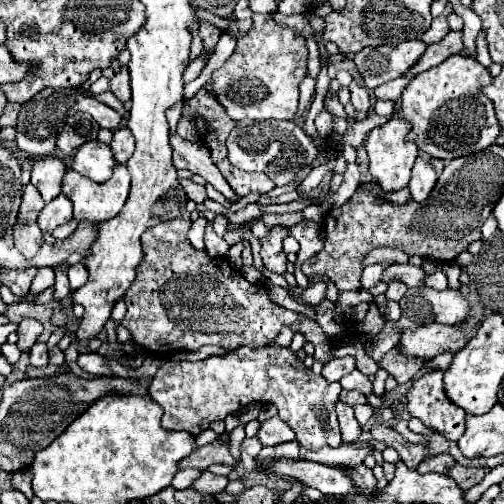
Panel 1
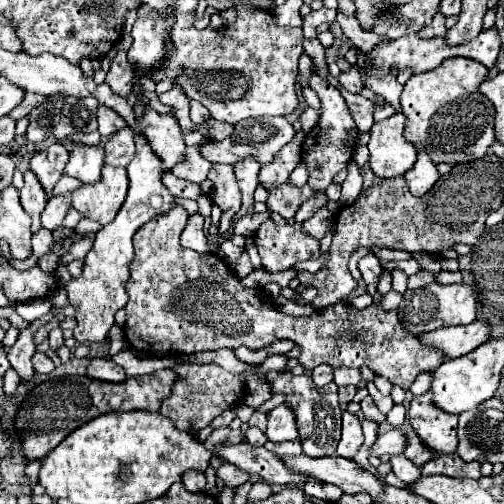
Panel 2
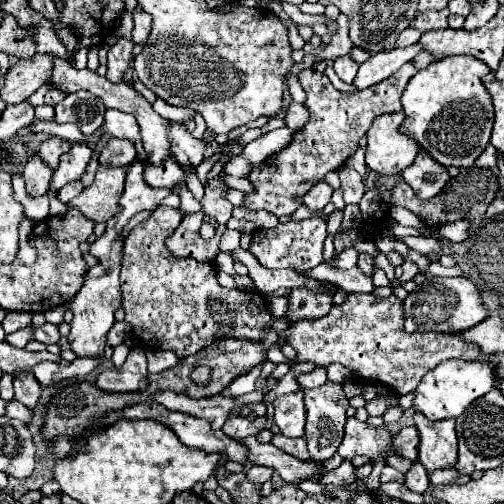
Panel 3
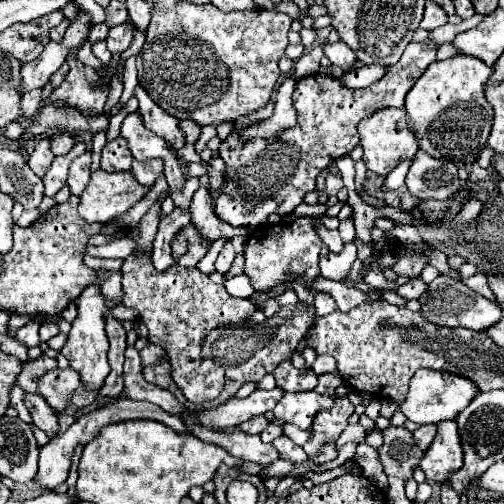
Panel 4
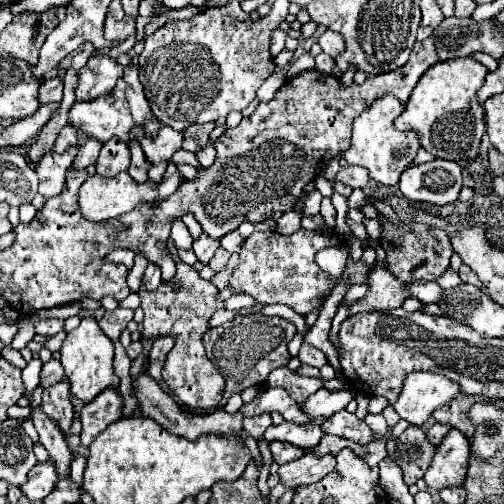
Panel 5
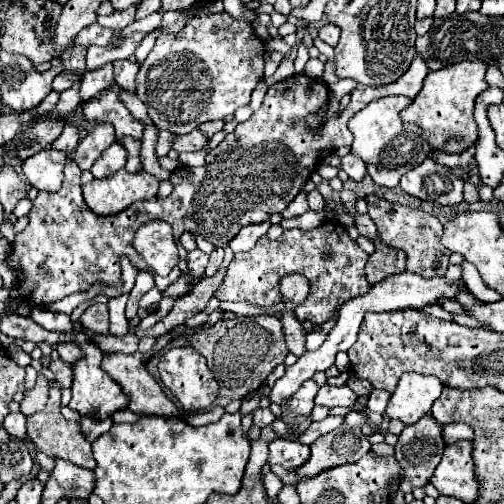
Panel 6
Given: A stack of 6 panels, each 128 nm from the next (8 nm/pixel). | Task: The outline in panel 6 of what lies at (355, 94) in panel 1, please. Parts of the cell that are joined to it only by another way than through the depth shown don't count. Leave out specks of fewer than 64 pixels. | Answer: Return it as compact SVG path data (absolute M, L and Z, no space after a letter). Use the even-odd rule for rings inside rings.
M326 24L326 26L322 26L322 28L318 30L318 36L320 36L326 44L336 46L336 40L340 38L340 28L334 26L334 24Z

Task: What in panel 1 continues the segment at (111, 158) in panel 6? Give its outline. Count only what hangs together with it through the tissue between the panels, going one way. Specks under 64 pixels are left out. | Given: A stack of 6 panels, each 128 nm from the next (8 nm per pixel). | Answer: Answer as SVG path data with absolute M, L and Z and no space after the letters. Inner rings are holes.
M122 126L122 128L116 128L114 134L112 134L112 142L110 142L110 148L112 148L112 154L114 154L114 160L118 164L126 164L126 160L132 156L134 152L134 136L132 132Z

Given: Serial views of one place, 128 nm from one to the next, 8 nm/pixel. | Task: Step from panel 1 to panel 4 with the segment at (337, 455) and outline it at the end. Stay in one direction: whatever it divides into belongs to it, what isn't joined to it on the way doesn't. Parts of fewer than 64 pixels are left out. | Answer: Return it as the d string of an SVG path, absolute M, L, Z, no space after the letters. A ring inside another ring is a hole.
M420 426L414 432L414 440L416 440L416 444L418 444L420 450L426 450L432 444L434 436L436 436L436 426Z

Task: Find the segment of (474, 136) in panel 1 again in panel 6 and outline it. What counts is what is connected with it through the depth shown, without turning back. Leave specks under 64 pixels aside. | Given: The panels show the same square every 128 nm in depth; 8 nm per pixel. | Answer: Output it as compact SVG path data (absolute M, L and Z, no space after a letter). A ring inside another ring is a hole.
M468 60L442 68L440 72L430 72L424 80L420 94L408 108L402 110L400 118L404 122L418 124L424 130L432 148L440 148L440 152L446 154L464 152L466 148L476 144L476 122L472 112L476 96L488 88L484 74L486 74L484 62L468 62Z

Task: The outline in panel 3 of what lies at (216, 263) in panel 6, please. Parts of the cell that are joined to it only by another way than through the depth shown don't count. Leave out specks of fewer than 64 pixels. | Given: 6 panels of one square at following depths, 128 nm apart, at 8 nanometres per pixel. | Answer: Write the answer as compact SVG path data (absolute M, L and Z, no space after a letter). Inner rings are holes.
M227 229L220 240L220 252L232 252L240 245L241 233L237 230Z

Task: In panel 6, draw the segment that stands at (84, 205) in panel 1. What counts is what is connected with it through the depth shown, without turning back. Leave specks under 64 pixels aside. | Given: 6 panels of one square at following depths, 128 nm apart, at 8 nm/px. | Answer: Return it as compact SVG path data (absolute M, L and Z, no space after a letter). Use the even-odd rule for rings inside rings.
M122 168L108 178L92 180L82 190L84 200L92 208L92 212L100 216L110 216L122 212L124 208L128 208L138 200L156 198L158 186L160 182L144 170L130 174Z

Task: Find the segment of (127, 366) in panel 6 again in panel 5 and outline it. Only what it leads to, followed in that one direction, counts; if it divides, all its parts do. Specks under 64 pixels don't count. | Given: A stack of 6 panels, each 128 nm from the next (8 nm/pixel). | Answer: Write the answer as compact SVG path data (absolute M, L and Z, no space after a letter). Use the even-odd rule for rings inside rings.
M140 374L138 378L132 380L132 390L136 394L136 400L138 400L138 408L140 408L140 416L142 418L152 418L156 422L160 422L168 432L172 434L178 434L178 436L184 436L188 440L196 440L200 434L238 434L240 432L240 426L242 426L242 418L244 414L238 410L234 414L228 414L224 412L222 408L210 412L210 414L194 414L194 412L186 412L182 410L174 398L170 394L166 394L158 382L154 378L150 378L148 374Z

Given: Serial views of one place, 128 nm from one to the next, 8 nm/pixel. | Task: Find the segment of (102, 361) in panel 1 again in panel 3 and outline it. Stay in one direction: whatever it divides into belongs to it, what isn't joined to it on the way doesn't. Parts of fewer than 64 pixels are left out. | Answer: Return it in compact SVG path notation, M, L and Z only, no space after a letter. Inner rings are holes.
M132 348L124 366L104 370L98 376L96 386L104 392L118 392L118 394L144 392L148 388L148 370L146 370L144 352L138 348Z

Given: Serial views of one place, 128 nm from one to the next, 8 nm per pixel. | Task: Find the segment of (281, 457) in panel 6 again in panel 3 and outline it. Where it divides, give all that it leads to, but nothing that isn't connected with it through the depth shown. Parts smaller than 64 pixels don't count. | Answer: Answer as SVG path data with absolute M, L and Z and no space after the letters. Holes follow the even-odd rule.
M278 434L278 436L272 438L272 444L276 444L280 450L288 452L290 456L294 456L294 458L298 458L298 460L310 460L304 438L288 438L288 436Z

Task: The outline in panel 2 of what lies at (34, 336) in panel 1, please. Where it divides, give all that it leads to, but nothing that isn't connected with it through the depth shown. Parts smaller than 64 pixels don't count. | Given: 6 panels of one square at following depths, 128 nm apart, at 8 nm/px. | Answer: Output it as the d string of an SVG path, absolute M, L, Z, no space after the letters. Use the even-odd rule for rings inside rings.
M67 305L62 308L53 306L49 313L33 321L26 330L22 330L18 342L8 350L10 366L16 370L16 374L20 376L22 382L32 380L32 376L34 376L34 368L32 368L32 362L30 360L32 360L32 356L36 352L36 346L34 346L32 334L36 332L36 328L40 328L40 326L49 322L57 312L63 313L66 317L75 318L75 310L72 306Z

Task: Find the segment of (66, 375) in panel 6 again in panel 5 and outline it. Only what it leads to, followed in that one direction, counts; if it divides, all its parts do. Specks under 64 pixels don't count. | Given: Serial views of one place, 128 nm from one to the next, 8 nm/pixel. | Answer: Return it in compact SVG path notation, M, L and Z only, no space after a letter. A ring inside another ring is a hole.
M50 360L42 366L42 374L40 374L40 382L48 388L56 382L66 382L66 374L64 374L64 368L60 364L60 360Z

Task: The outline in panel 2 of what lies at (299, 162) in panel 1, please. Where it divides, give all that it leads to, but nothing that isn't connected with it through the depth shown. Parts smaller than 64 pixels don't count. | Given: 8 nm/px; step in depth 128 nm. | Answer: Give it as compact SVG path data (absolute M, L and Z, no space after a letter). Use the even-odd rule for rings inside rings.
M256 118L256 120L240 120L236 126L234 126L234 132L222 140L222 142L206 142L200 146L200 154L210 160L210 162L224 162L224 164L236 164L240 160L244 160L246 156L254 156L260 160L260 164L268 164L276 152L288 144L288 140L292 140L292 136L296 134L296 130L292 128L292 124L286 120L286 118Z

